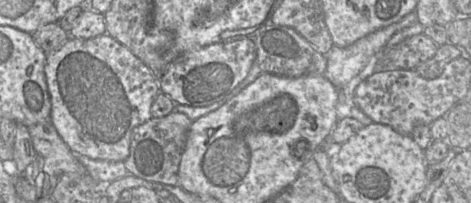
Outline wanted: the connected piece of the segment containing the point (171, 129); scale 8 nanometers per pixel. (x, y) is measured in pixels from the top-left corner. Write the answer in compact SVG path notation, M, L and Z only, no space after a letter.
M174 110L164 117L152 116L137 126L131 135L130 154L124 161L128 172L151 182L179 186L179 166L191 124L188 116Z

